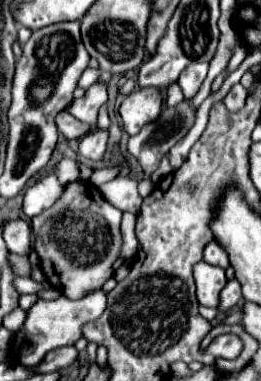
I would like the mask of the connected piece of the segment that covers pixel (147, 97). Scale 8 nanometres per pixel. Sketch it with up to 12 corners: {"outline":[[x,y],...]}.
{"outline":[[136,87],[120,105],[124,131],[158,119],[160,91]]}

